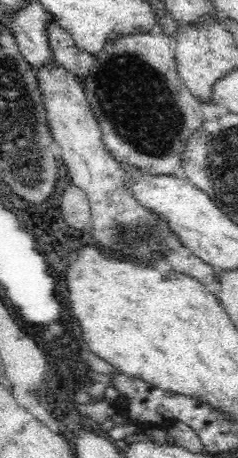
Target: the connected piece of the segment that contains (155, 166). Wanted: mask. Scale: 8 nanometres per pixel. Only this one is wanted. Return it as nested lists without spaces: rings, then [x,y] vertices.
[[[162,31],[129,33],[110,39],[103,45],[103,51],[96,55],[96,69],[87,74],[88,82],[83,83],[85,98],[102,128],[103,144],[110,155],[124,165],[138,167],[152,175],[170,175],[183,165],[181,153],[188,138],[200,129],[205,119],[200,110],[200,100],[186,88],[177,73],[174,51],[176,40]]]

